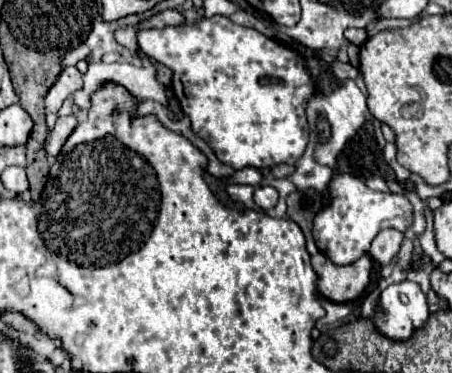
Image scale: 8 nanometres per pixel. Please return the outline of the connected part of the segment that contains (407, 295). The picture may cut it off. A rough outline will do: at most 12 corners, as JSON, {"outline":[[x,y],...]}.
{"outline":[[414,281],[390,285],[372,315],[390,339],[410,339],[428,319]]}

